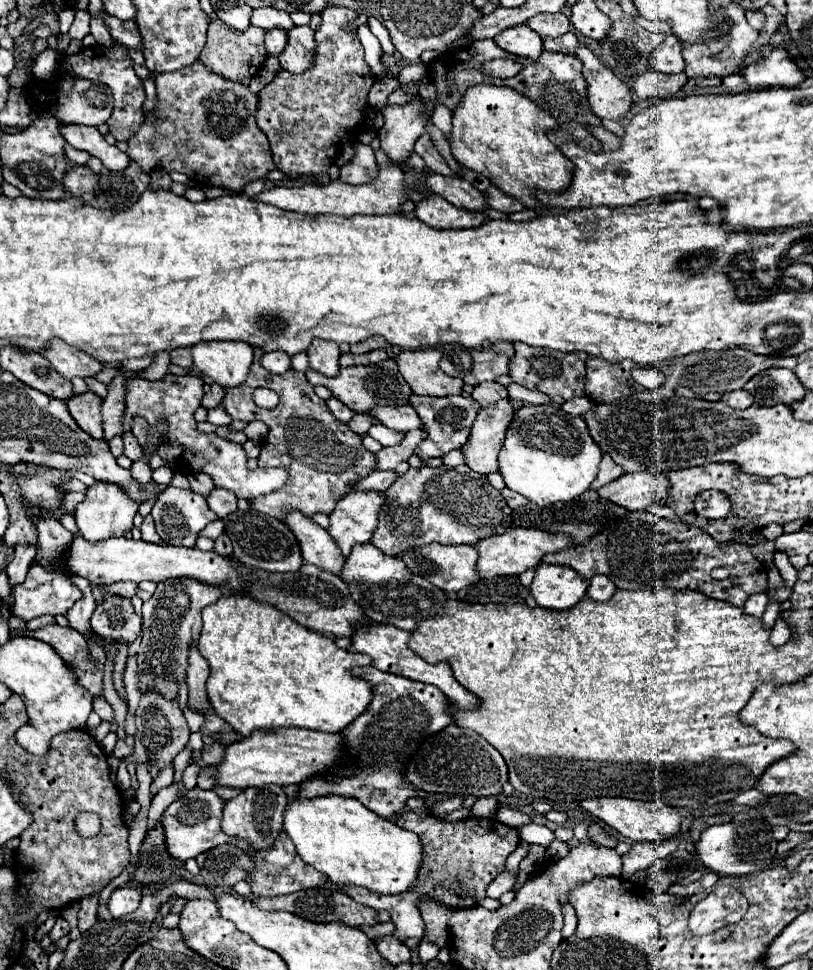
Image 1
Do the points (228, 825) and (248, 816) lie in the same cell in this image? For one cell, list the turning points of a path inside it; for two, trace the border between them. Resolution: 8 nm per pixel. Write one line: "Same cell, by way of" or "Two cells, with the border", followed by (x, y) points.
Same cell, by way of (239, 827)

